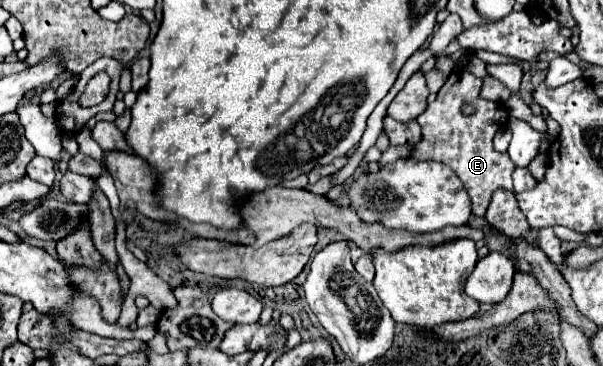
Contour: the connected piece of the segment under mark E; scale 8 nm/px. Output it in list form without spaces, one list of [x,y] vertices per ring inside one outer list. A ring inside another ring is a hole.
[[[456,69],[454,73],[450,73],[436,99],[428,103],[426,111],[416,117],[422,127],[422,139],[412,147],[410,157],[418,161],[426,159],[448,165],[464,183],[464,189],[468,189],[468,195],[472,199],[472,213],[484,217],[492,193],[498,187],[512,189],[512,173],[516,165],[510,161],[508,153],[500,153],[492,145],[496,131],[508,123],[508,109],[498,101],[484,99],[480,95],[480,89],[482,79],[474,77],[470,71]],[[464,105],[472,105],[476,111],[472,115],[464,115]]]

